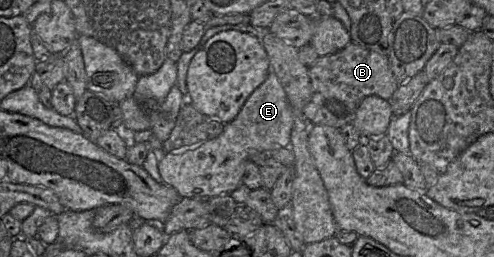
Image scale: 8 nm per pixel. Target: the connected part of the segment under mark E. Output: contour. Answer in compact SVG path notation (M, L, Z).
M270 71L266 80L256 88L246 100L237 117L228 124L221 135L201 144L182 147L167 152L158 162L158 170L164 184L177 190L182 198L209 199L219 195L231 194L242 184L242 177L249 156L258 151L271 151L291 145L291 132L294 123L294 111L288 101L286 92L277 75Z

